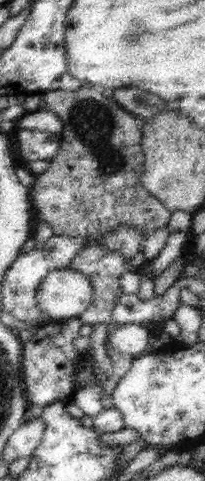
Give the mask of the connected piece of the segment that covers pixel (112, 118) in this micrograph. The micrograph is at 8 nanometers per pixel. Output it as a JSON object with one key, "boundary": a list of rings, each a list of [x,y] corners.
{"boundary":[[[88,86],[78,91],[52,90],[42,94],[47,110],[62,121],[61,147],[45,171],[36,176],[31,186],[30,200],[34,220],[41,220],[52,229],[53,236],[104,236],[120,224],[133,224],[135,230],[152,235],[166,226],[170,211],[142,186],[145,156],[142,150],[142,121],[126,112],[112,96],[101,88]]]}

